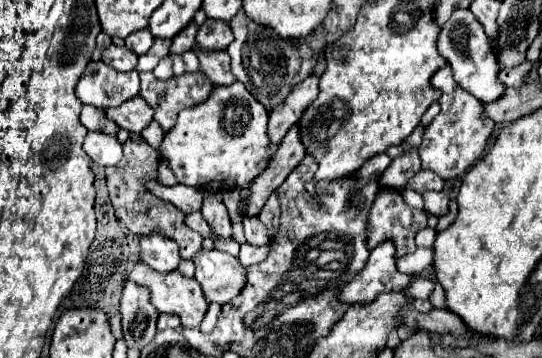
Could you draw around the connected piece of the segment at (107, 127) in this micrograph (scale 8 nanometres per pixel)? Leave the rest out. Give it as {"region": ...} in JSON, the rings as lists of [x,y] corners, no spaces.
{"region":[[[84,106],[82,114],[80,114],[80,122],[88,130],[94,130],[94,132],[104,132],[110,136],[116,136],[116,132],[118,132],[118,126],[106,118],[102,108],[96,108],[96,106]]]}

